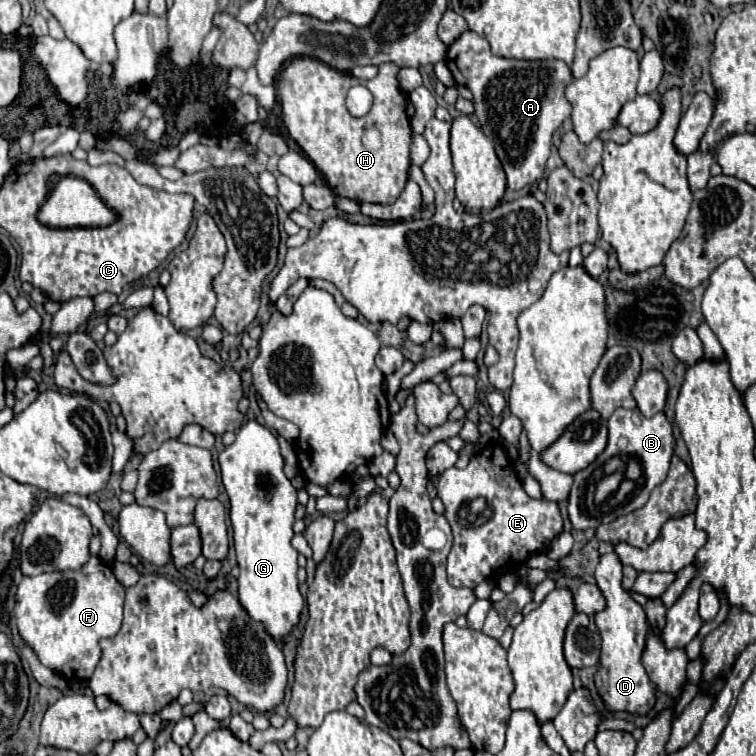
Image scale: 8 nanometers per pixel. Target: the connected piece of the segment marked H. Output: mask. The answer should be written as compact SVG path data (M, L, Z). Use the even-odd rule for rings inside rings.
M293 58L281 70L277 96L283 108L283 122L291 138L311 158L325 176L329 188L359 204L393 204L409 178L409 146L411 126L405 112L407 94L397 84L399 66L381 64L373 80L361 82L371 90L375 102L367 116L353 118L345 108L345 96L357 78L337 72L313 58Z

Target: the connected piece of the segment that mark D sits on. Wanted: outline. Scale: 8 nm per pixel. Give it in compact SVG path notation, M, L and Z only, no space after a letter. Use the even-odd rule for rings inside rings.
M611 552L601 556L599 566L595 568L595 580L607 600L607 606L603 612L597 612L593 616L603 638L599 666L595 672L595 686L599 696L603 698L607 712L629 712L635 716L643 716L655 706L655 688L649 682L649 676L641 664L649 622L643 606L637 604L621 586L621 576L621 562L617 554Z

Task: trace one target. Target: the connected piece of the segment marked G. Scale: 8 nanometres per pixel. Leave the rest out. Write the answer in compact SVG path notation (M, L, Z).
M247 420L239 428L235 442L219 454L219 466L231 500L229 518L241 568L239 602L255 622L263 624L273 640L281 642L303 612L303 596L297 586L297 550L291 546L297 490L283 474L277 436L257 420Z

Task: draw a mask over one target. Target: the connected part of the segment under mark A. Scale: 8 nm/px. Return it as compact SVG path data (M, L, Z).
M471 30L449 46L447 66L455 82L473 92L475 116L483 134L495 146L507 174L507 188L521 190L539 182L549 158L551 136L571 114L565 98L565 86L573 80L569 66L565 62L543 62L539 68L525 68L525 60L507 60L491 54L489 42Z

